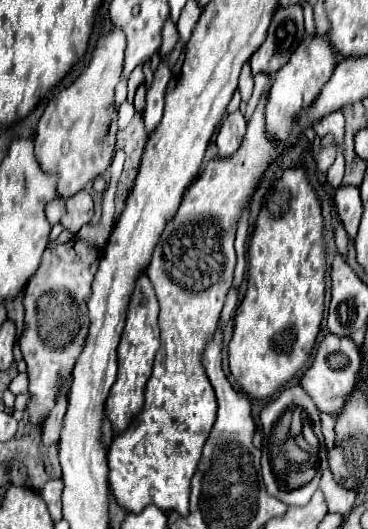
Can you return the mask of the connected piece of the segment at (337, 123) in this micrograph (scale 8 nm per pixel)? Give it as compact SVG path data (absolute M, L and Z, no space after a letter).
M337 111L337 113L329 113L327 115L327 121L323 123L317 123L315 127L315 133L320 138L327 135L335 135L339 147L341 147L341 141L343 141L343 125L345 125L345 119L343 119L343 113Z

